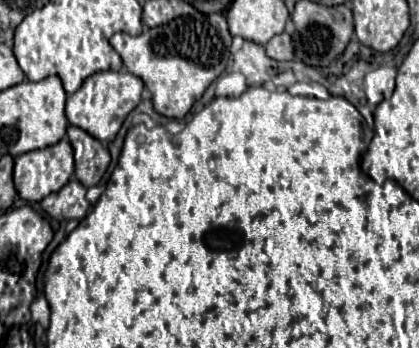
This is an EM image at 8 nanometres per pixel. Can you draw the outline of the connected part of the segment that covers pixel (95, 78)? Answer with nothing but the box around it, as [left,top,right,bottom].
[65,70,143,142]

